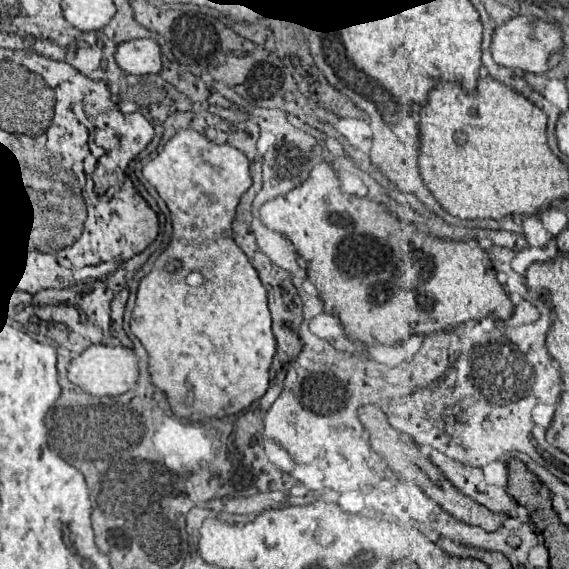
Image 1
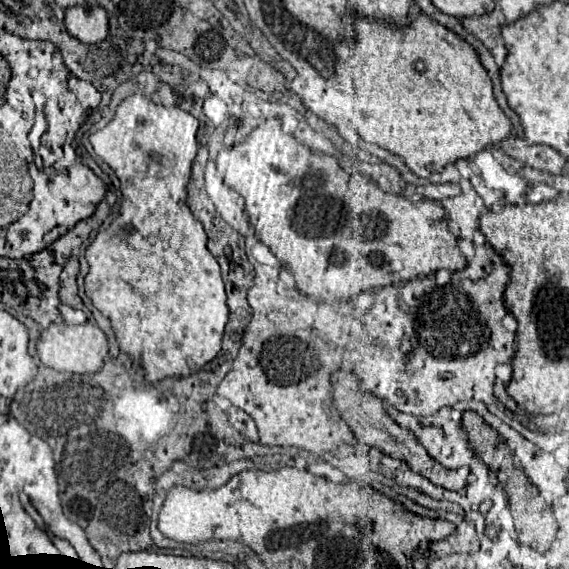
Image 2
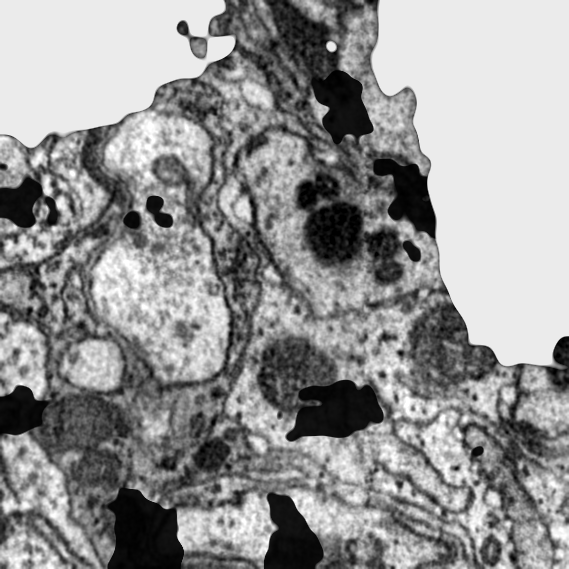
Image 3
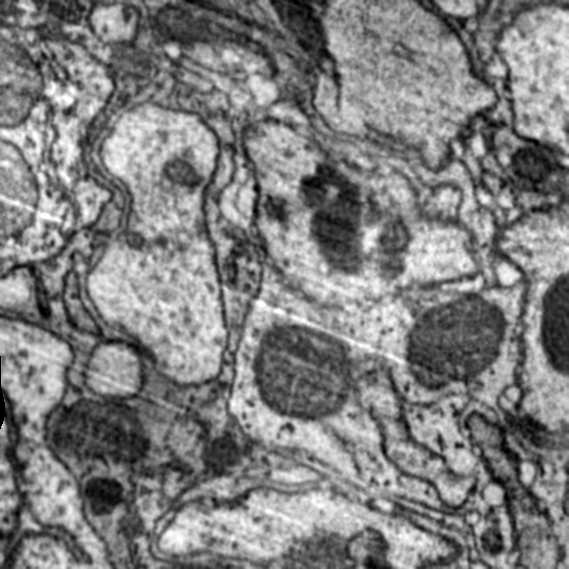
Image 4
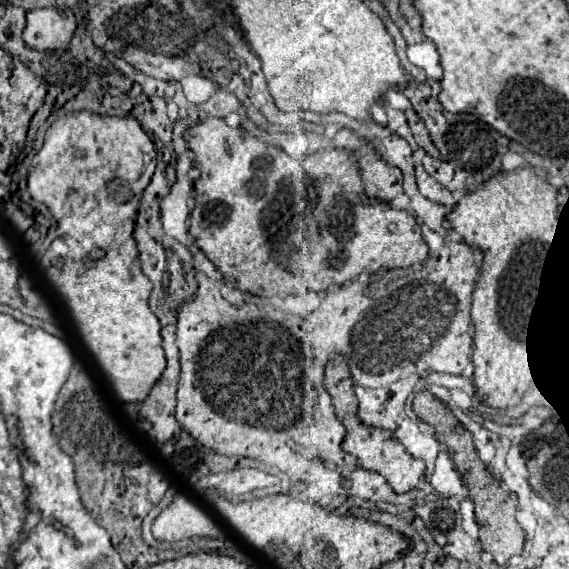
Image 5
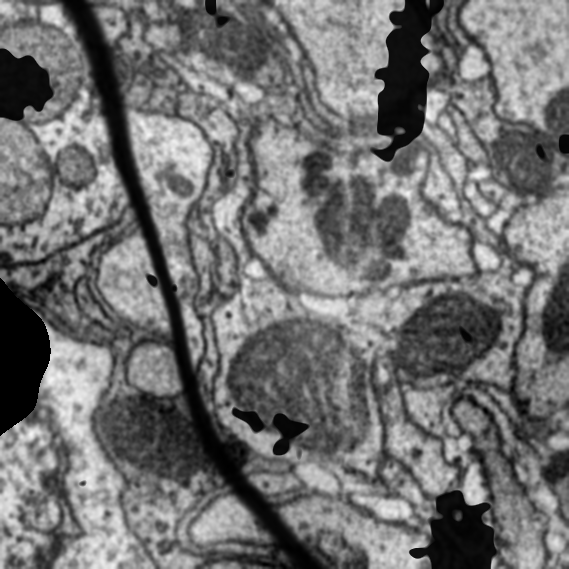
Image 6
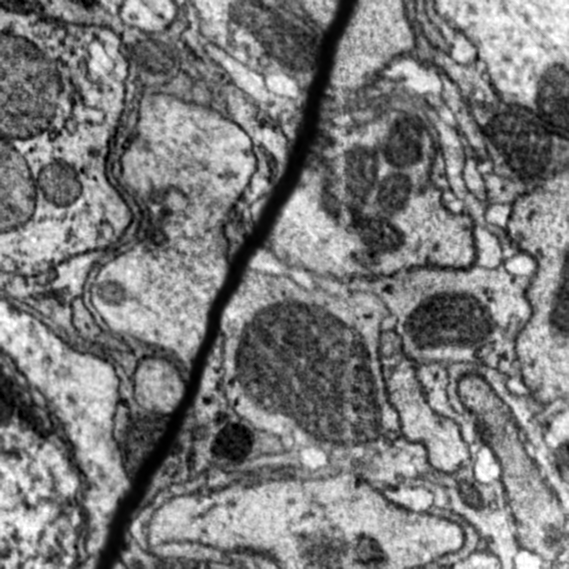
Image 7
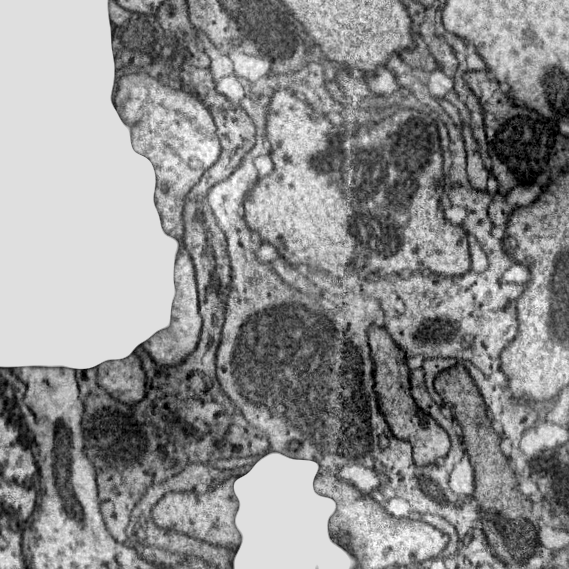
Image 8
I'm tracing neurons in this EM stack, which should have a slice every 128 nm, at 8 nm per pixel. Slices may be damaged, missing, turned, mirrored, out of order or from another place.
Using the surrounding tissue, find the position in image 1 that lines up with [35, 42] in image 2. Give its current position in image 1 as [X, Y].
[90, 70]

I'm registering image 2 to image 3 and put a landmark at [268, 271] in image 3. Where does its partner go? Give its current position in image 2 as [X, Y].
[262, 254]

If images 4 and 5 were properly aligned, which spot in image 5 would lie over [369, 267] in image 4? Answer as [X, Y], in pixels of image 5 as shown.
[309, 265]

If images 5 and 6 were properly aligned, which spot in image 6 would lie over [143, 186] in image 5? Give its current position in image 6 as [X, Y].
[196, 182]

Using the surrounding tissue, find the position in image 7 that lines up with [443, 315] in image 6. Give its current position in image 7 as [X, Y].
[443, 306]

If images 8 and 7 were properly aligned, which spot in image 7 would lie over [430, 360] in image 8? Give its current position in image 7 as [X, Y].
[444, 350]

